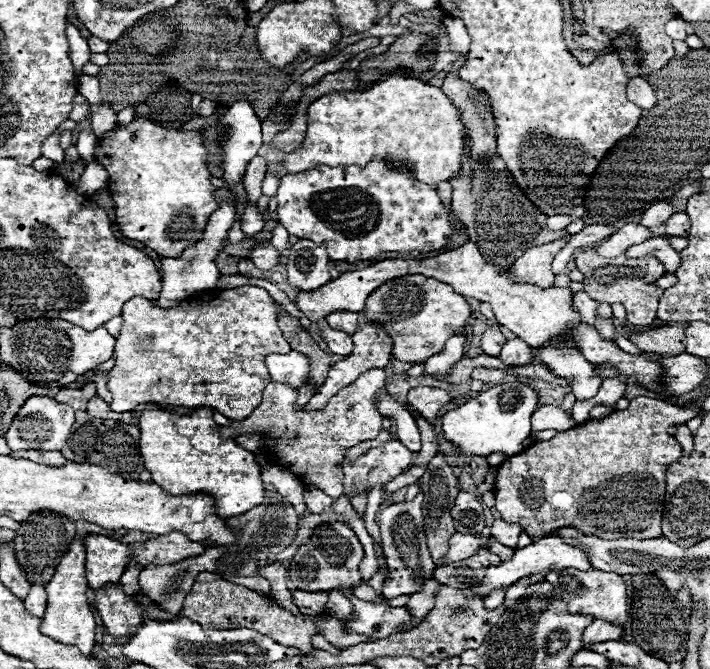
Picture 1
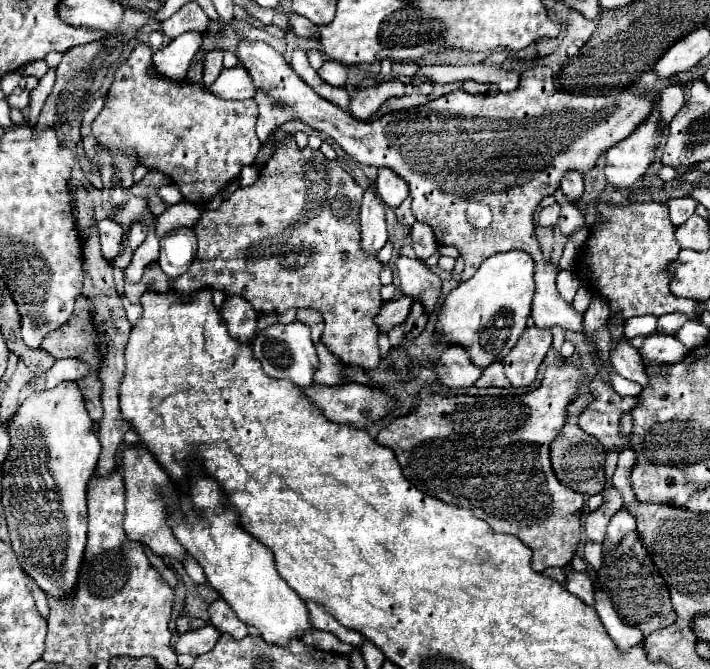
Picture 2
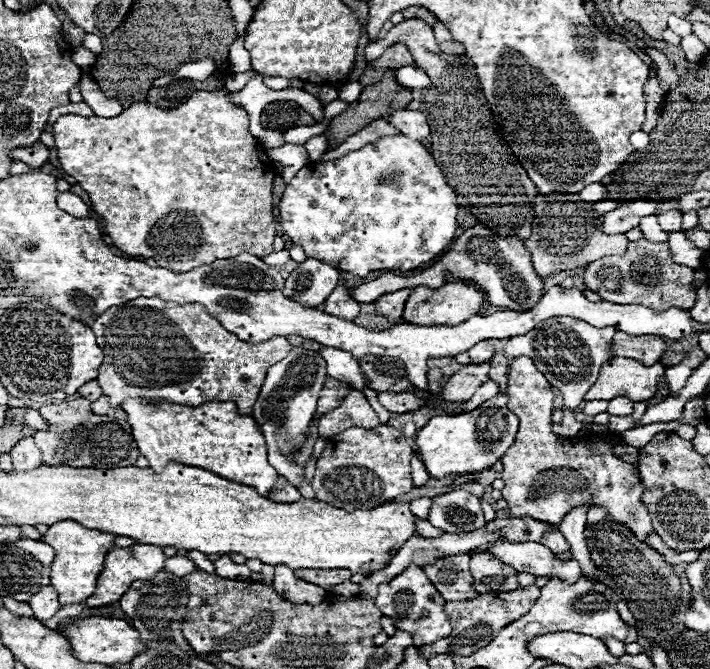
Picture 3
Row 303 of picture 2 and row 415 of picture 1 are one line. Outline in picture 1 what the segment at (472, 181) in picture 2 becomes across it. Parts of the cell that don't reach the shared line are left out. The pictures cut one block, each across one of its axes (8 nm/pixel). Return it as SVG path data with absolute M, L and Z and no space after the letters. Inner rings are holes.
M540 406L534 414L532 414L532 432L542 432L542 430L568 430L572 428L576 422L566 416L564 410L560 410L558 406Z

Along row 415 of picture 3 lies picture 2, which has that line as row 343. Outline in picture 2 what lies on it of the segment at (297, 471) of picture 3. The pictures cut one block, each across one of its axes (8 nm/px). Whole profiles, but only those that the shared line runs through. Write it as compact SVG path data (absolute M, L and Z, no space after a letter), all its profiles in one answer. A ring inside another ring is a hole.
M300 320L288 322L288 324L272 324L268 328L264 328L256 340L252 342L252 352L256 356L256 360L260 360L264 372L270 378L284 378L284 380L292 380L296 386L304 388L312 384L312 374L316 370L316 348L314 342L310 338L310 328L308 324L302 324Z

